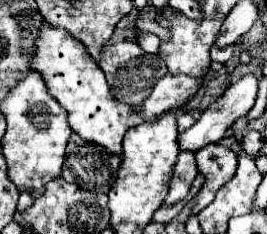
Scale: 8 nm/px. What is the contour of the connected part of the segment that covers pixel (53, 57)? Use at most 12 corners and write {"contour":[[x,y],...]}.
{"contour":[[40,26],[30,70],[82,138],[122,154],[144,118],[116,100],[64,28]]}

